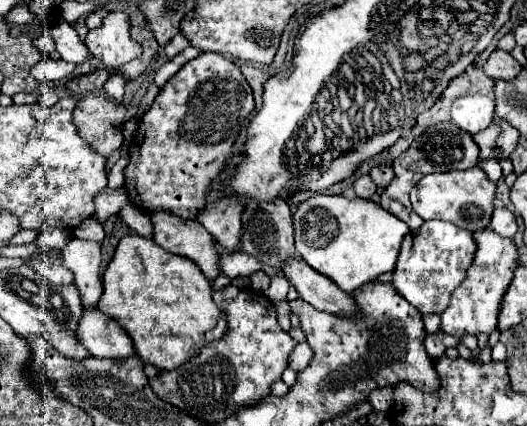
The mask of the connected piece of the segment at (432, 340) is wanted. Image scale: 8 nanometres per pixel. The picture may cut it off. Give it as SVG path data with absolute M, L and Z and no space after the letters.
M437 331L437 333L425 337L425 349L427 349L427 353L433 359L443 357L445 349L447 347L457 347L457 343L459 343L459 339L453 337L453 335L449 335L449 333L445 333L445 331Z

